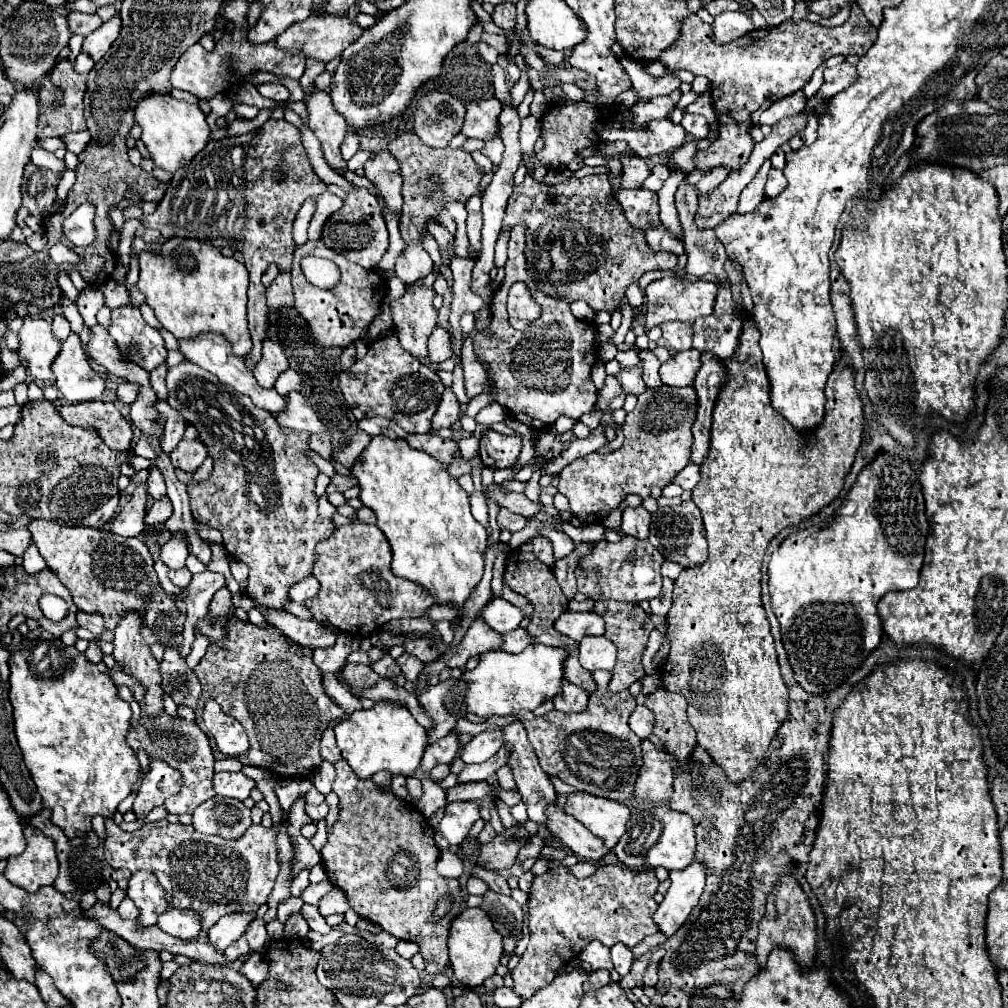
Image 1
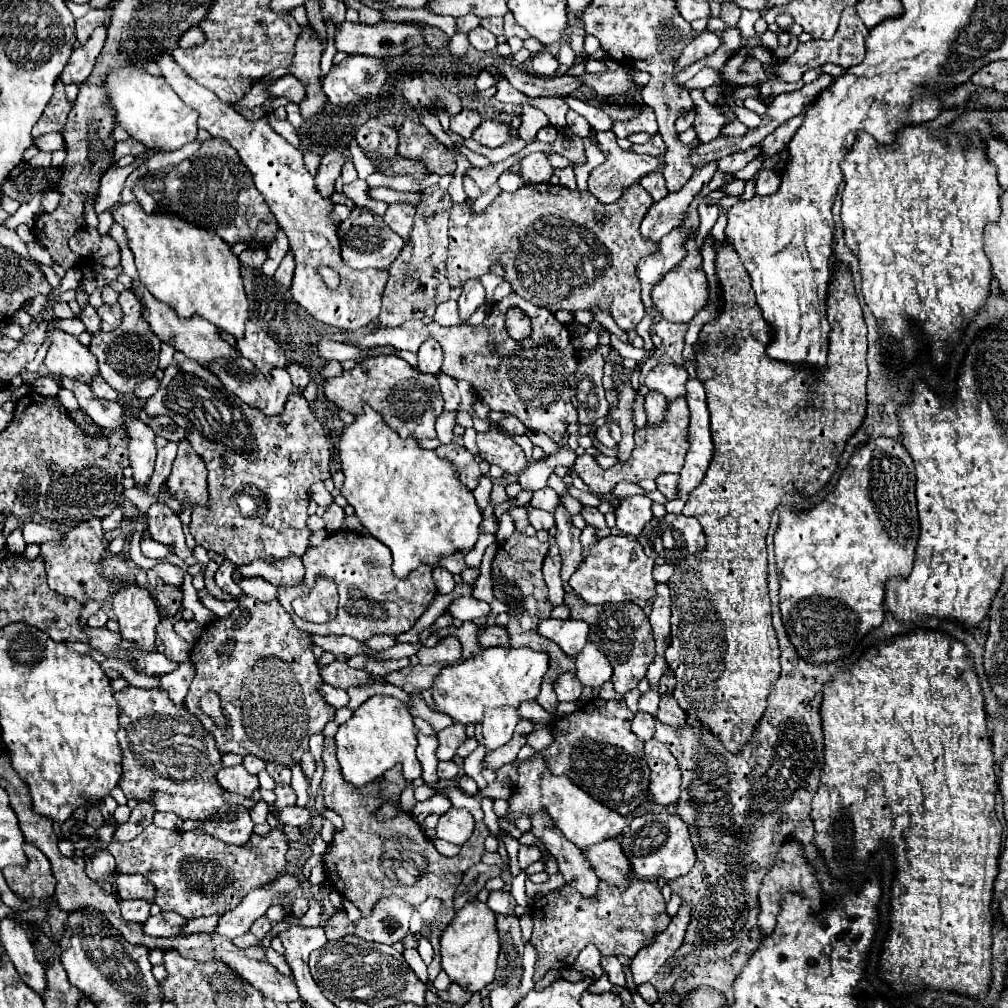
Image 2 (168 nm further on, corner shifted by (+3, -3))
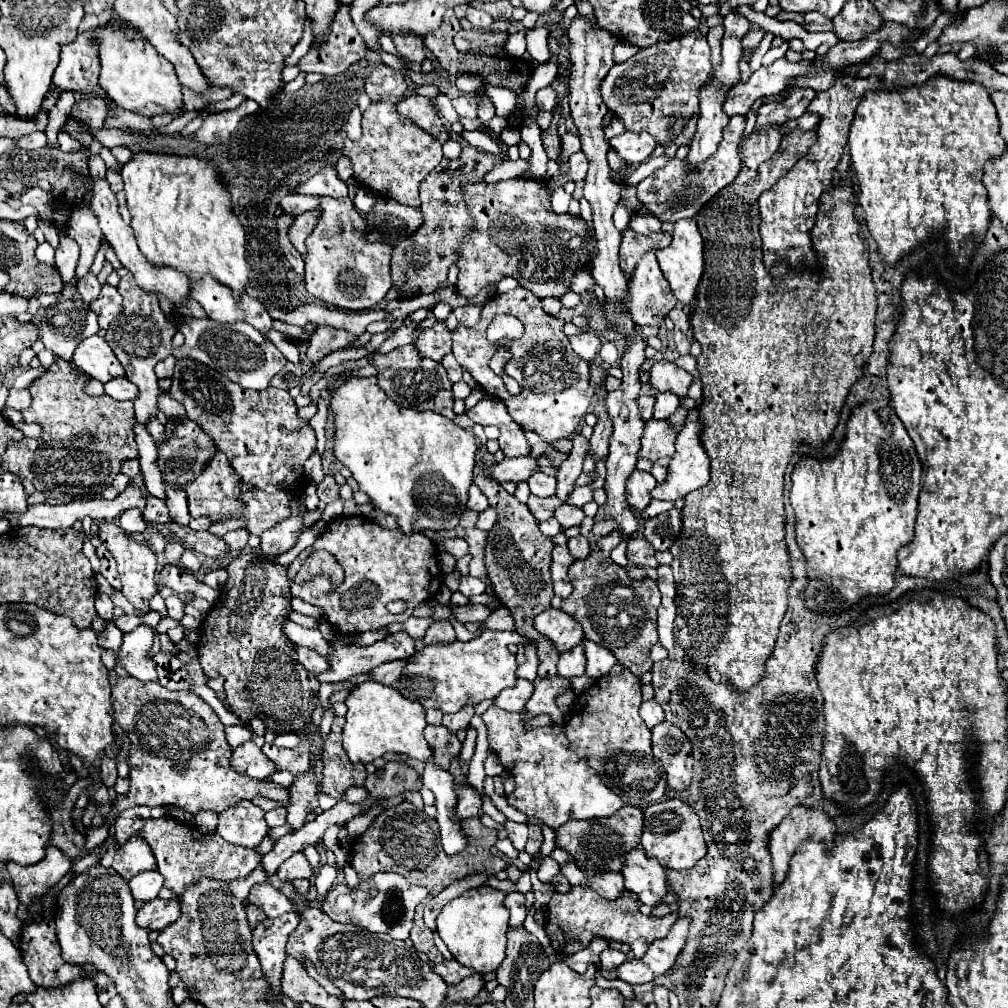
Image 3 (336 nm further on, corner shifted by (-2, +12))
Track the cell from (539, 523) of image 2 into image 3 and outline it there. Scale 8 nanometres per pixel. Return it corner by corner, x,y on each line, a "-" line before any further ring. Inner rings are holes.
560,505
556,511
554,511
554,517
558,519
558,523
562,525
562,529
568,529
572,525
580,525
582,519
584,519
584,513
580,507
574,507
574,505

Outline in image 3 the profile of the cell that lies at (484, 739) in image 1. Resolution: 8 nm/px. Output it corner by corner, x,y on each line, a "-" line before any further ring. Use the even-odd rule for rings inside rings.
518,679
516,687
500,691
492,699
492,705
498,709
504,709
504,711
510,711
510,713
520,713
524,709
526,701
530,699
530,695
532,695
532,683
526,679

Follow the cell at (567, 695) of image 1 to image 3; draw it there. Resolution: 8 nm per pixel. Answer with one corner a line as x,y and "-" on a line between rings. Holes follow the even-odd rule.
578,645
578,647
574,647
572,651
566,651
566,653
560,655
558,673
560,673
564,679
580,677
580,675
584,675
584,665
586,665
584,649
582,649
582,645

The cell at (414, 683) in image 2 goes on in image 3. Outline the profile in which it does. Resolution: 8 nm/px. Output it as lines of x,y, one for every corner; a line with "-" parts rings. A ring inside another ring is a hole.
410,659
390,661
390,663
384,663
384,665
378,665
376,669
372,669
370,675
372,675
372,679
378,681
378,683
392,685
394,681
398,681
398,679
404,675
404,669
406,669
408,663
410,663

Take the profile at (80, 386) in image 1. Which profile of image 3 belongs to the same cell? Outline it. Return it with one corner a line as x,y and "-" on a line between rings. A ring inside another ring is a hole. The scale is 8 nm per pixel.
116,377
116,379
110,379
108,383
104,383
104,391
106,391
106,395
110,395
118,401
126,401
126,399
132,401
138,393
138,389
124,377

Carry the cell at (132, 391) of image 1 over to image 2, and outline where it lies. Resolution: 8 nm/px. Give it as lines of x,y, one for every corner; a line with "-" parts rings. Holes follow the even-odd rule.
154,377
147,378
145,382
141,382
141,384
135,388
135,396
137,396
137,398
149,398
149,396
153,396
153,394
157,392
157,388
159,388
159,380

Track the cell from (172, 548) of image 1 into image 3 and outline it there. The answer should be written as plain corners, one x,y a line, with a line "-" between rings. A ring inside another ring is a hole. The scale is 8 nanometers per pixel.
128,509
120,515
120,527
126,533
144,533
146,531
146,521
138,509

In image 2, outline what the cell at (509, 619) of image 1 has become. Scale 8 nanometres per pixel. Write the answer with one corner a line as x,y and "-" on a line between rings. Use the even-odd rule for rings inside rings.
461,596
461,598
455,598
447,610
453,618
459,618
459,620
475,620
475,618
485,618
489,616
491,608
487,602
483,600
477,600
473,596

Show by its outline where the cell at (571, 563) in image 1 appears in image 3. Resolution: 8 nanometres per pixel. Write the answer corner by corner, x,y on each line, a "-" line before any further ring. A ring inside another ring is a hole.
580,431
574,433
572,443
574,443
574,447
572,447
568,459
560,465
560,471
558,471
558,475
556,475
556,479
558,479
556,497
558,497
560,501
564,501
564,503
568,501
568,497
570,497
572,489
574,489
574,483
576,483
578,475
582,473
582,461
584,461
584,455
586,455
588,447
590,447
588,439
582,437

